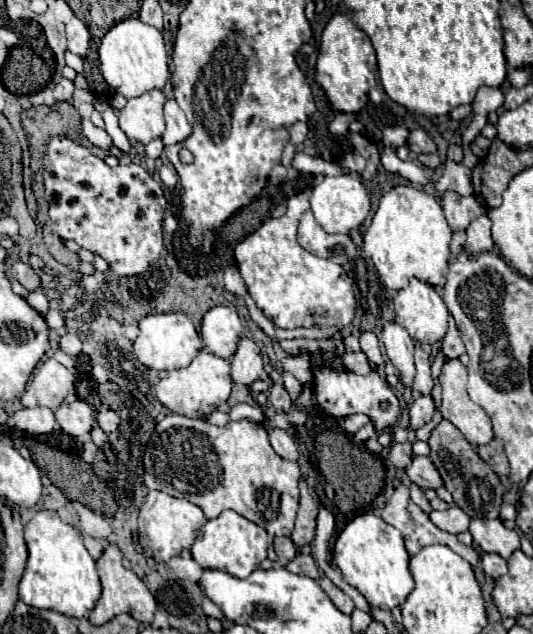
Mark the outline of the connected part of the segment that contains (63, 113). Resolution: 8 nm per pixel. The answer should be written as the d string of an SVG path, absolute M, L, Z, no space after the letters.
M55 102L53 106L37 106L21 112L31 154L41 154L41 148L53 136L65 136L83 146L91 146L81 132L81 116L69 102Z

